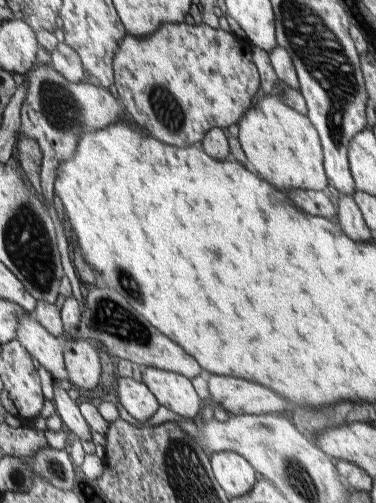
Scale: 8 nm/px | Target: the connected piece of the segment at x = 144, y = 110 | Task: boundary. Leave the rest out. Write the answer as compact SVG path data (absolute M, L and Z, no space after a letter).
M164 23L158 31L143 37L128 33L114 58L114 75L119 100L128 116L152 137L175 147L199 146L211 128L230 128L238 123L260 88L260 76L252 62L250 46L246 46L241 38L206 23Z

